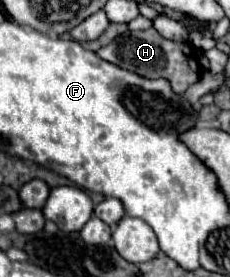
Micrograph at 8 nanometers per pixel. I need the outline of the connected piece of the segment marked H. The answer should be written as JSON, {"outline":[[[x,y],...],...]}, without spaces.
{"outline":[[[153,27],[145,29],[145,31],[127,31],[123,35],[119,35],[117,39],[113,39],[109,45],[101,47],[97,51],[97,55],[109,63],[115,63],[123,69],[139,73],[141,77],[147,77],[147,79],[165,77],[171,81],[171,87],[179,95],[183,95],[187,91],[187,87],[193,85],[195,81],[199,81],[199,77],[201,77],[201,69],[199,69],[193,47],[189,43],[169,41],[169,39],[161,37]]]}

